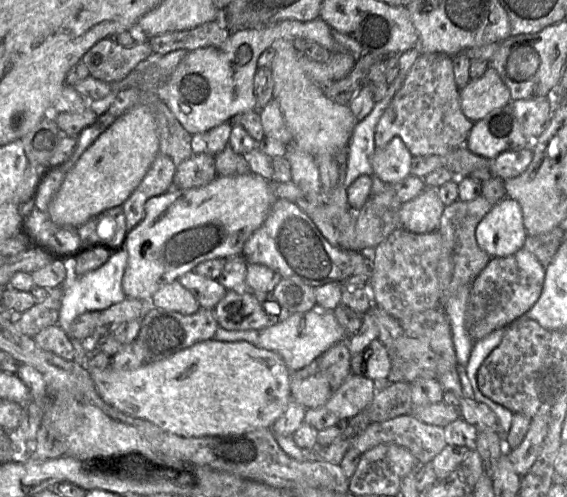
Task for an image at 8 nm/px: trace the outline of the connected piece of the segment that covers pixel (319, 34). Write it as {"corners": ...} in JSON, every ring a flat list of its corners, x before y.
{"corners":[[318,18,309,22,286,20,262,29,231,31,221,47,199,48,189,51,162,86,162,98,191,134,206,132,237,114,257,110,254,77,260,55,279,39,293,41,302,38,316,42,331,53,343,51,333,38,330,26]]}

